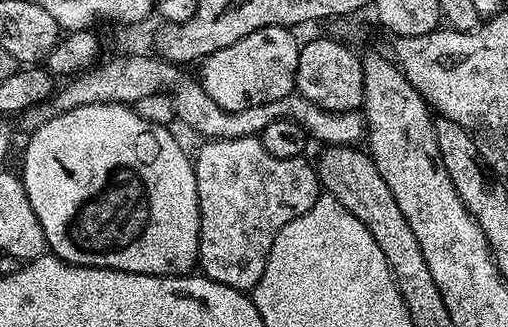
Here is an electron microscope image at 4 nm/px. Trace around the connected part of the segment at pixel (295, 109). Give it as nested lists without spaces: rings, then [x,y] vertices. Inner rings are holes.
[[[297,92],[285,95],[280,99],[254,102],[244,110],[236,112],[224,110],[205,93],[201,95],[200,102],[202,103],[202,115],[198,118],[198,130],[204,138],[230,139],[258,136],[269,123],[280,120],[295,120],[313,139],[315,137],[326,146],[354,146],[365,137],[365,117],[361,111],[355,109],[346,112],[325,111]]]

